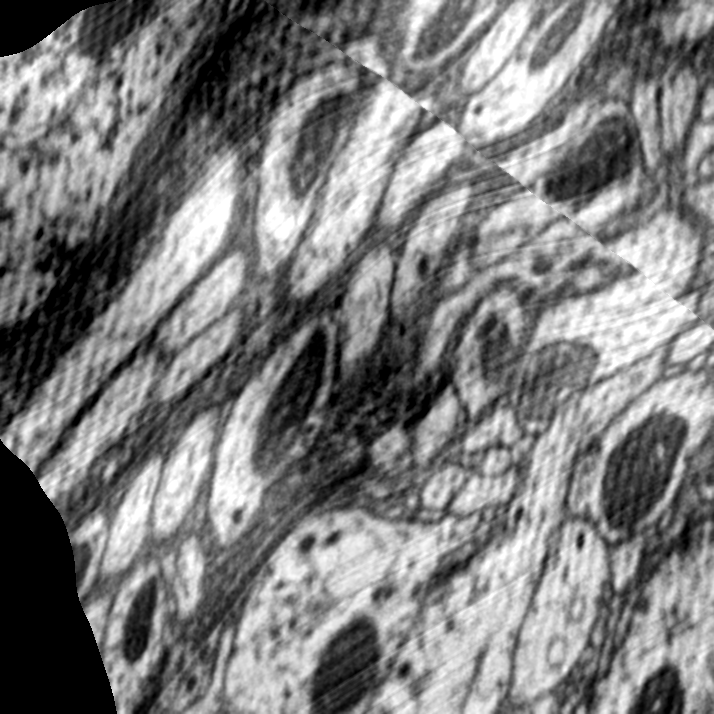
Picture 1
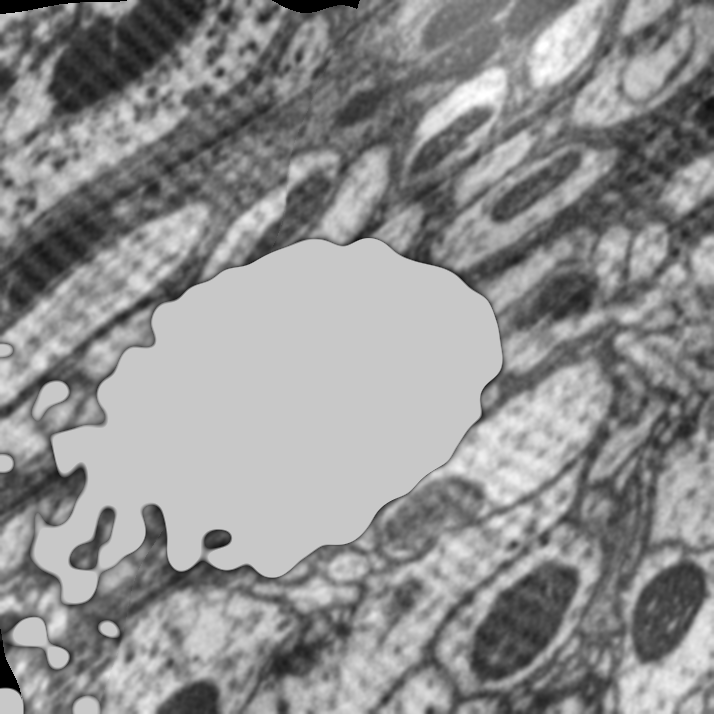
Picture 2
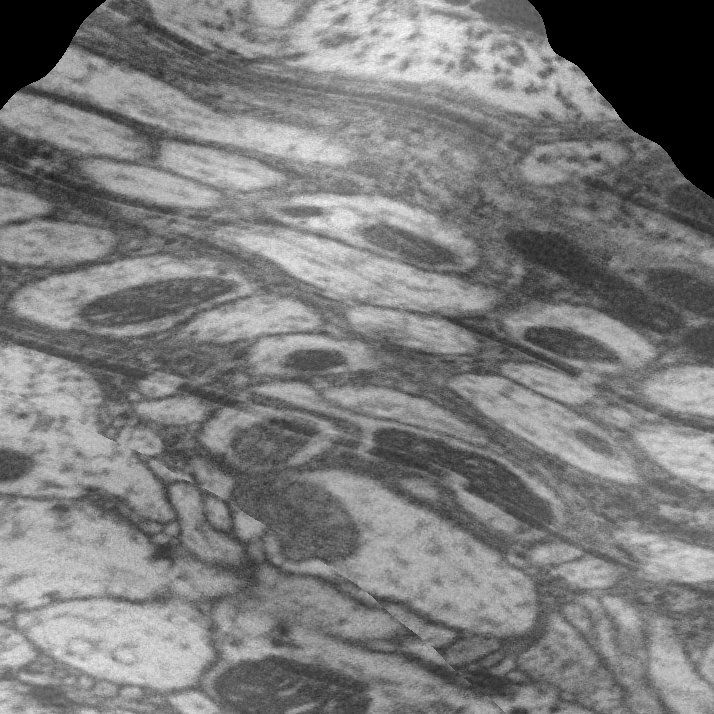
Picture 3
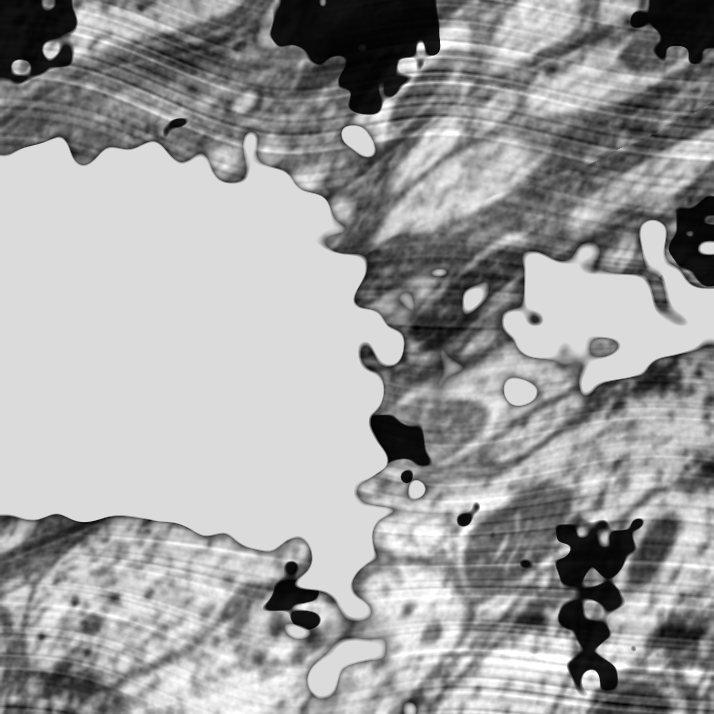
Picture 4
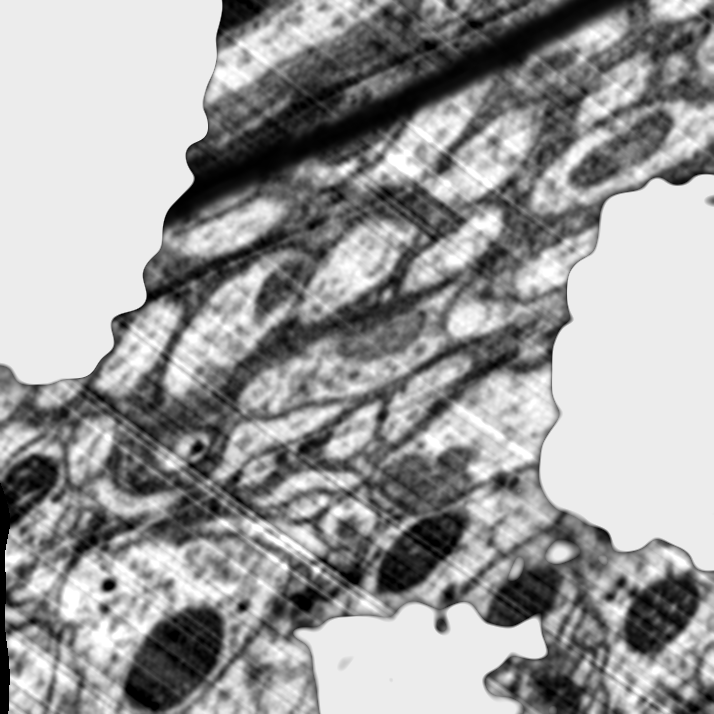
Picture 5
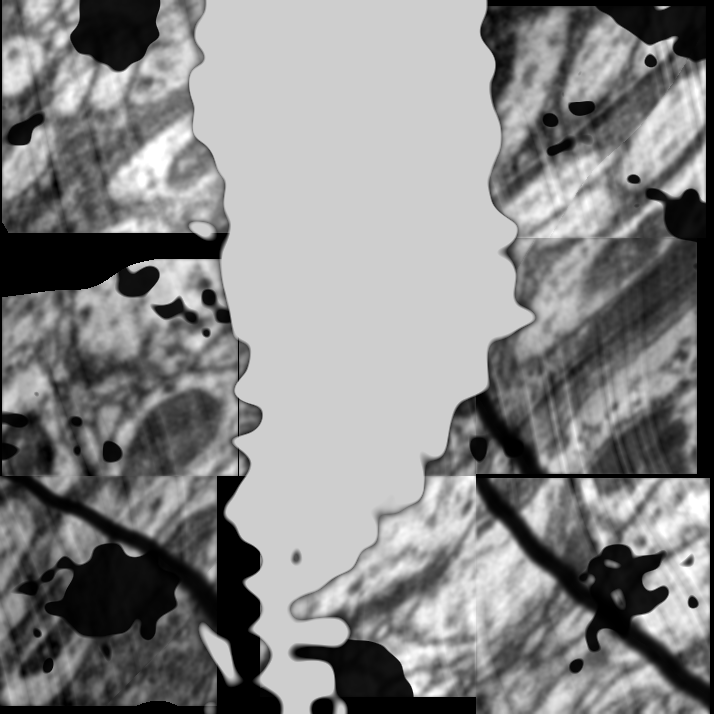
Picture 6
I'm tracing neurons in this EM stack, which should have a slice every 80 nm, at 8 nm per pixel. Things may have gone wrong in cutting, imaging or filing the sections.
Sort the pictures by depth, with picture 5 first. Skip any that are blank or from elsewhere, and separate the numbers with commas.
5, 6, 2, 1, 3, 4

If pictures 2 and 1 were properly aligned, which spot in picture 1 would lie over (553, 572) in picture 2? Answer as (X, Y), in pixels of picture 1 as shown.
(656, 427)

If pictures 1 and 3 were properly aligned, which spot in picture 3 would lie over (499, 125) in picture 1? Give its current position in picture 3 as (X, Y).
(502, 410)

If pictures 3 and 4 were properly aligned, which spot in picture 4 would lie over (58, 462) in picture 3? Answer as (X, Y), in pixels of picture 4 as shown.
(179, 596)

